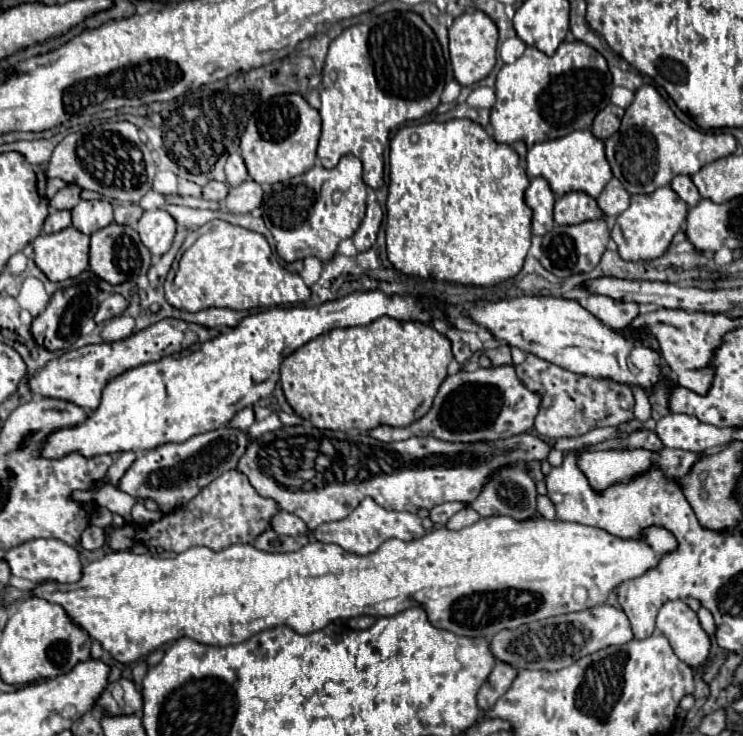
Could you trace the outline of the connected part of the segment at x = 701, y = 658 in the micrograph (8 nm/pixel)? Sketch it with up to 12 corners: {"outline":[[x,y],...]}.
{"outline":[[669,601],[657,629],[675,655],[701,667],[711,639],[697,613],[683,601]]}

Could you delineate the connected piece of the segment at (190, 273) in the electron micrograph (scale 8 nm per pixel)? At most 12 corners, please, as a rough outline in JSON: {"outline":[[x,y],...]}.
{"outline":[[209,221],[165,299],[183,311],[309,299],[261,233]]}

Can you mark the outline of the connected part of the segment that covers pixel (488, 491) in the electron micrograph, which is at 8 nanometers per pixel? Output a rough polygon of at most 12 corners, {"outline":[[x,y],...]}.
{"outline":[[499,469],[471,507],[481,517],[537,515],[535,481]]}

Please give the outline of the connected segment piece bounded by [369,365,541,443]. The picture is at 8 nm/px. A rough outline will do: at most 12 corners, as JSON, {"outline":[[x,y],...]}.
{"outline":[[515,367],[449,375],[419,421],[379,441],[505,439],[541,397]]}

